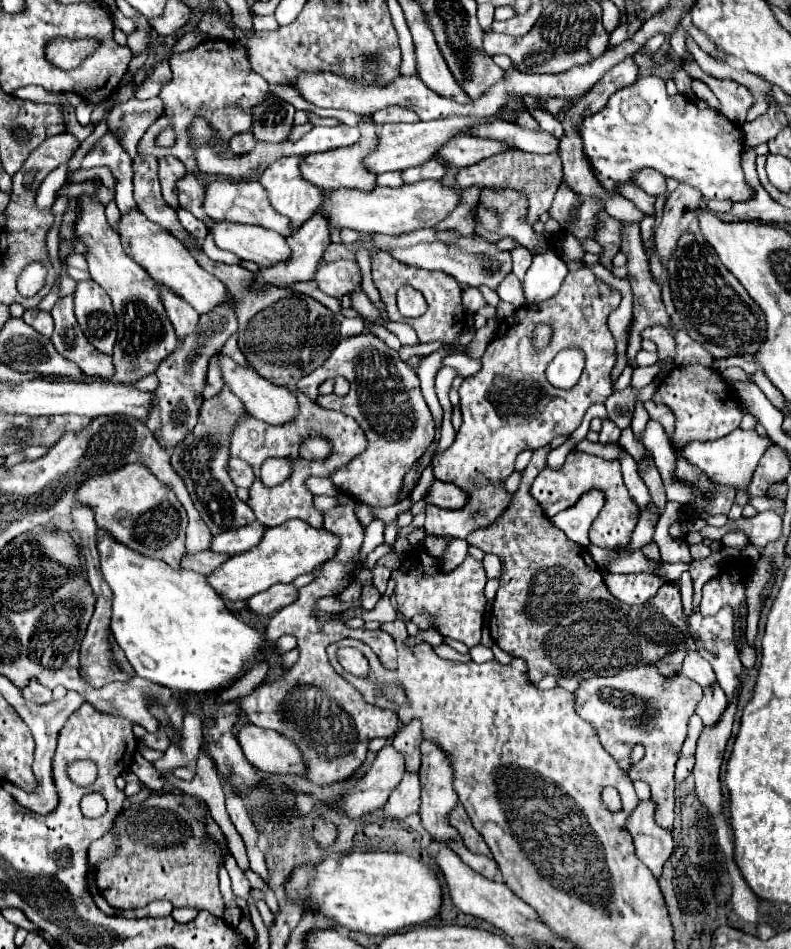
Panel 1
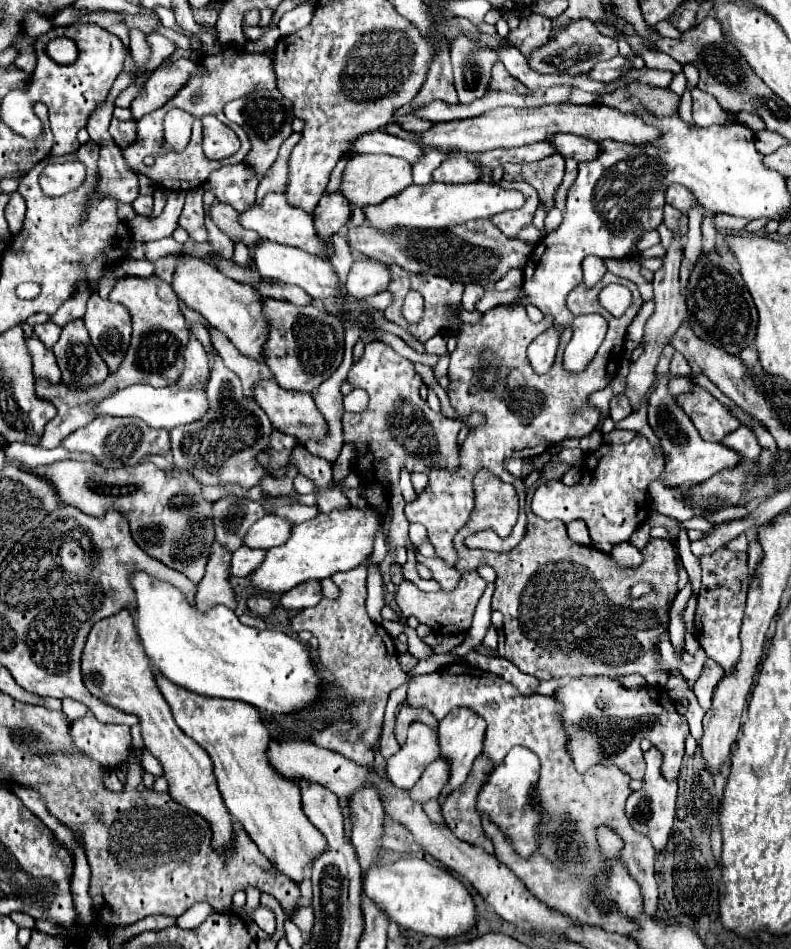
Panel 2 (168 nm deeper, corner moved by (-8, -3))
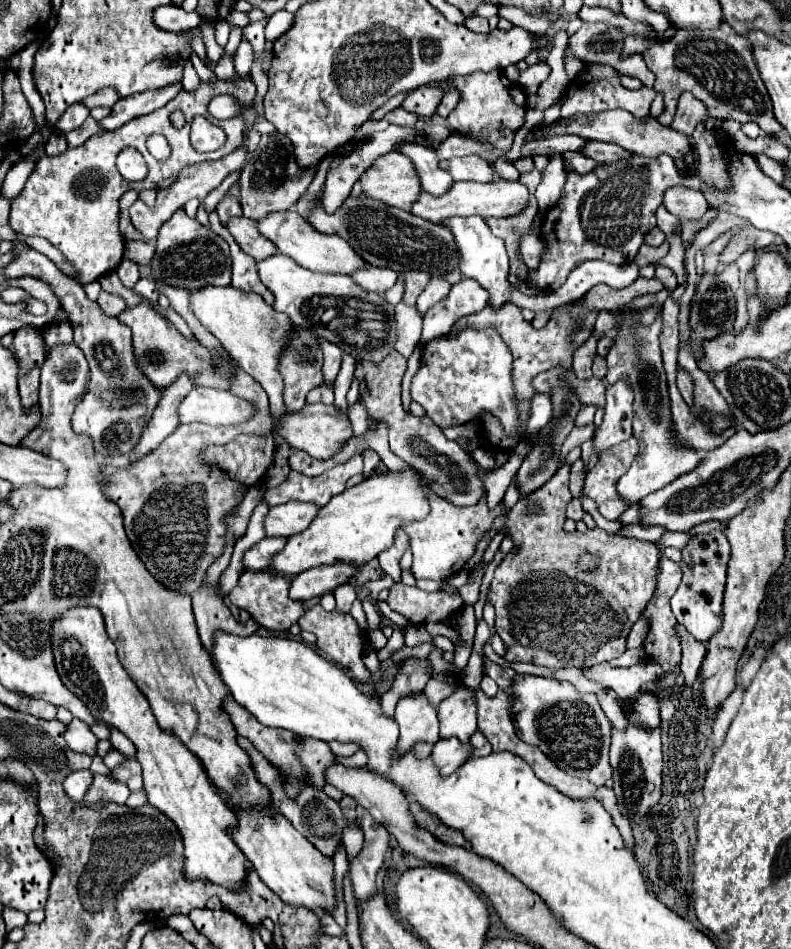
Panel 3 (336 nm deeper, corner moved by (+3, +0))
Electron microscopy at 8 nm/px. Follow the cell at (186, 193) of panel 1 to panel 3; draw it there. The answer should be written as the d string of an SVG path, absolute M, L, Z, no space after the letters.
M234 216L228 220L226 224L228 232L234 236L234 240L238 242L238 246L250 254L252 258L260 260L260 258L268 258L268 254L276 254L276 246L272 242L268 242L254 226L252 220L244 218L244 216Z

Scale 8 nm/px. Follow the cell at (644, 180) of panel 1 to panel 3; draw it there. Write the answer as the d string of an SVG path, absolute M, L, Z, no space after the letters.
M684 186L668 188L664 194L664 206L670 214L678 216L680 220L698 220L708 210L706 198L698 190Z

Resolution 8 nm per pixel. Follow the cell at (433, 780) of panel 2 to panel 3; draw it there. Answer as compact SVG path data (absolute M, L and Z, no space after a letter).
M446 738L434 744L430 758L442 776L450 776L470 756L470 750L470 744L462 744L456 738Z

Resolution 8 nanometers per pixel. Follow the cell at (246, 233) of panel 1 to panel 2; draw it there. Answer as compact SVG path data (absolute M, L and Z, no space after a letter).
M261 241L257 247L251 249L251 255L255 257L255 269L259 271L261 277L275 279L275 281L281 281L287 285L299 285L313 301L319 299L327 313L339 317L339 297L345 293L345 289L341 287L339 279L335 277L335 269L331 267L331 263L327 263L321 257L303 253L297 247L279 245L273 241Z

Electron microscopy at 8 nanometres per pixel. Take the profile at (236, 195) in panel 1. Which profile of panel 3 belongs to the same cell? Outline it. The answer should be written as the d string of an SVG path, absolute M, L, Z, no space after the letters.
M294 210L270 212L270 214L262 216L260 220L256 220L256 228L260 230L262 236L266 236L278 248L278 252L290 256L294 262L298 262L300 266L304 266L308 270L330 272L330 274L350 274L352 270L358 270L358 268L366 266L366 262L352 250L352 246L348 242L344 242L342 238L326 236L326 234L314 230Z

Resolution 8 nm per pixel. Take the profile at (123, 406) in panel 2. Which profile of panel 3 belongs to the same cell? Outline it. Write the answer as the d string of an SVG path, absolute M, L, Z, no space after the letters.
M194 386L190 394L180 402L180 424L202 422L210 426L240 424L252 416L252 404L232 396L226 390L214 390L206 386Z

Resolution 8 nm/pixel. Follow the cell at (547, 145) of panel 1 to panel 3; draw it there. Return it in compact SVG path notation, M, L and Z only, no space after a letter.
M588 140L582 150L580 150L584 156L592 158L594 162L614 162L618 158L628 158L630 152L616 146L616 144L606 144L606 142L598 142L598 140Z

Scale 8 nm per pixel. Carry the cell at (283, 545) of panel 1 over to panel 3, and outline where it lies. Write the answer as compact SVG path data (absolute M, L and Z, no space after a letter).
M408 470L402 474L390 472L386 476L370 476L368 480L346 488L318 510L306 530L286 538L284 550L272 556L270 570L274 574L294 578L308 568L324 564L368 564L392 544L394 534L402 524L420 520L428 514L426 494L420 490L420 484L428 482L416 470Z

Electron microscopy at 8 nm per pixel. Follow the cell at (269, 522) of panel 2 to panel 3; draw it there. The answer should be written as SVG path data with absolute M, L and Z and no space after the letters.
M286 502L280 506L272 506L268 516L264 518L266 536L286 538L288 534L298 534L300 530L308 528L316 512L318 506L312 506L308 502Z

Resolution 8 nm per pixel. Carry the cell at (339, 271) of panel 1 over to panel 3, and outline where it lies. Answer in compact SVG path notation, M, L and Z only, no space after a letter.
M364 266L362 270L356 270L350 274L350 278L366 292L374 294L384 294L388 288L396 284L398 274L388 270L388 268L378 268L378 266Z

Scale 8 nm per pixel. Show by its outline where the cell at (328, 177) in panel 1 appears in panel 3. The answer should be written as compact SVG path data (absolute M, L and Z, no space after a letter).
M396 152L378 156L372 166L360 176L362 196L380 200L388 206L396 206L408 212L408 206L420 194L420 182L416 170L408 158Z

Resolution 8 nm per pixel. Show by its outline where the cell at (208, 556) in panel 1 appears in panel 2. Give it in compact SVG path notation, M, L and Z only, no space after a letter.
M245 545L239 547L233 553L231 559L231 575L233 577L247 577L251 575L255 569L259 569L259 561L263 561L263 549L247 549Z

